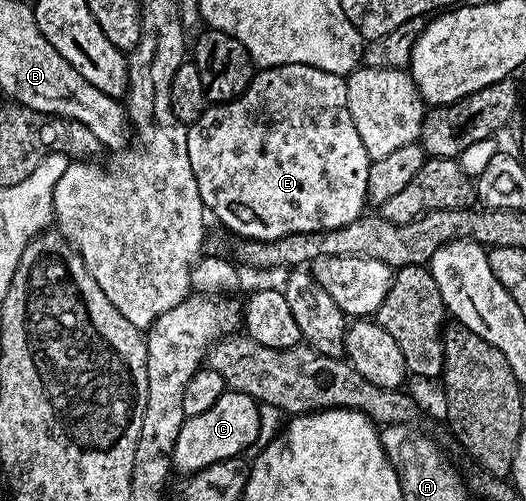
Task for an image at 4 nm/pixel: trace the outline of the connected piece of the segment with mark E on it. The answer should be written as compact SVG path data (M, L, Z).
M286 63L280 67L260 70L245 89L245 93L241 93L241 97L228 103L208 106L207 111L201 113L198 121L188 126L187 144L189 145L189 165L193 165L193 177L197 177L197 189L201 193L204 208L210 214L212 211L229 230L239 235L237 237L242 240L273 241L281 237L289 237L293 233L328 231L337 229L341 225L349 225L349 221L358 219L364 214L371 160L367 158L365 145L361 145L361 137L357 134L357 128L353 126L353 117L349 117L347 80L342 75L334 75L300 63Z

